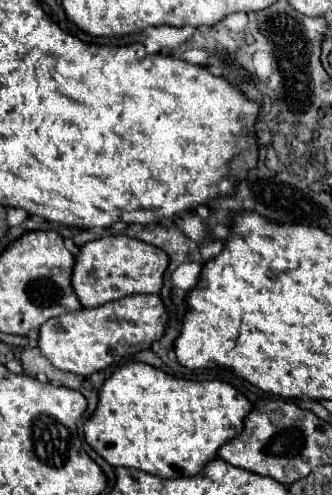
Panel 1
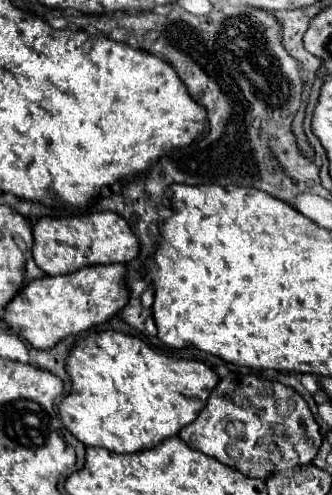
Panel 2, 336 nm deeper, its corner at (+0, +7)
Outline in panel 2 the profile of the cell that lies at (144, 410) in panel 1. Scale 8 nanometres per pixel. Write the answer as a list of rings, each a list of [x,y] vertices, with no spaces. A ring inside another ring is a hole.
[[[114,330],[80,338],[66,358],[66,372],[72,388],[58,404],[62,424],[84,446],[102,446],[118,454],[148,450],[168,436],[178,436],[180,428],[200,414],[220,380],[198,360],[158,354],[140,338]]]

